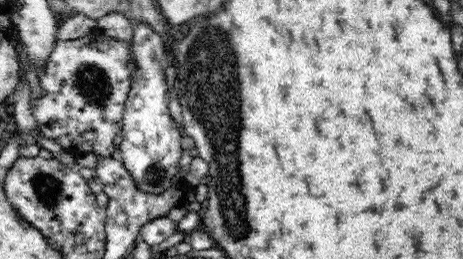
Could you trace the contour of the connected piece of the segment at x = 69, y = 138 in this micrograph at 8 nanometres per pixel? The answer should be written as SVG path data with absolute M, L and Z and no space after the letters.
M98 29L90 35L74 40L58 40L48 57L48 61L38 69L37 77L42 86L42 97L30 101L30 110L34 115L41 135L55 139L64 151L76 157L102 155L117 156L118 147L114 146L114 137L121 131L123 109L131 86L131 75L136 69L131 44L107 36Z

